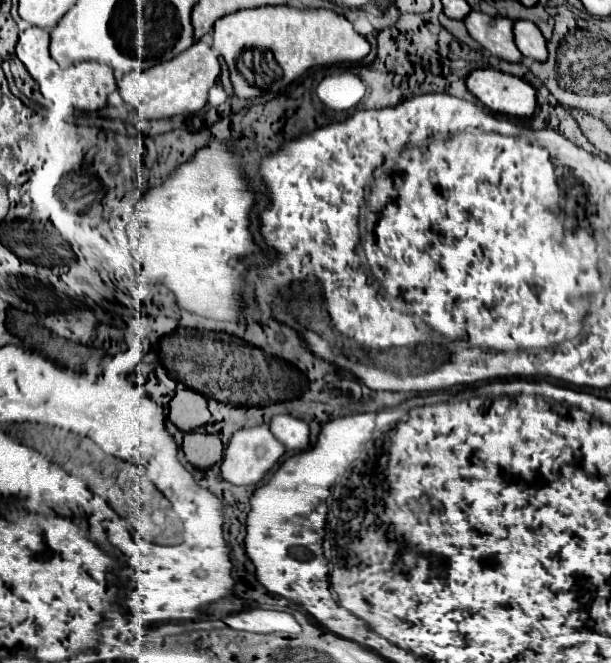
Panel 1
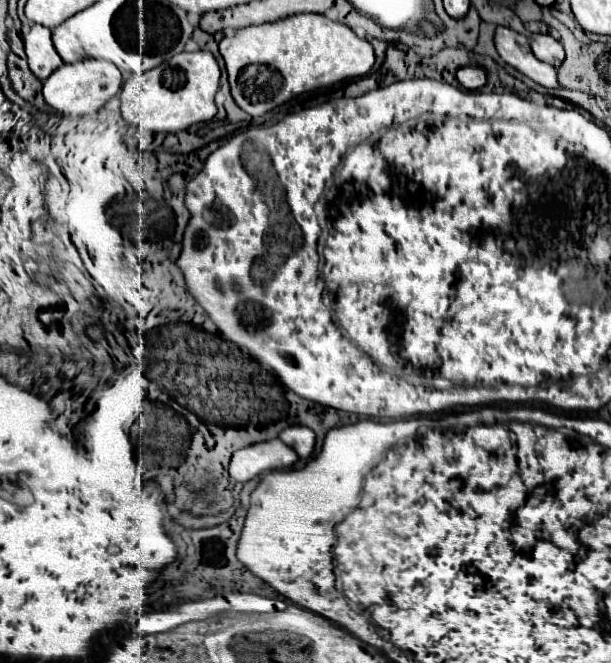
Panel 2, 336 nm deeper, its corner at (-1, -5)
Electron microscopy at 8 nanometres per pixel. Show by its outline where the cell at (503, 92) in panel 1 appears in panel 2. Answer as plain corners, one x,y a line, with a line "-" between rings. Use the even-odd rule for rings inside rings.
463,66
457,70
457,80
467,90
479,90
487,84
487,72
477,66

